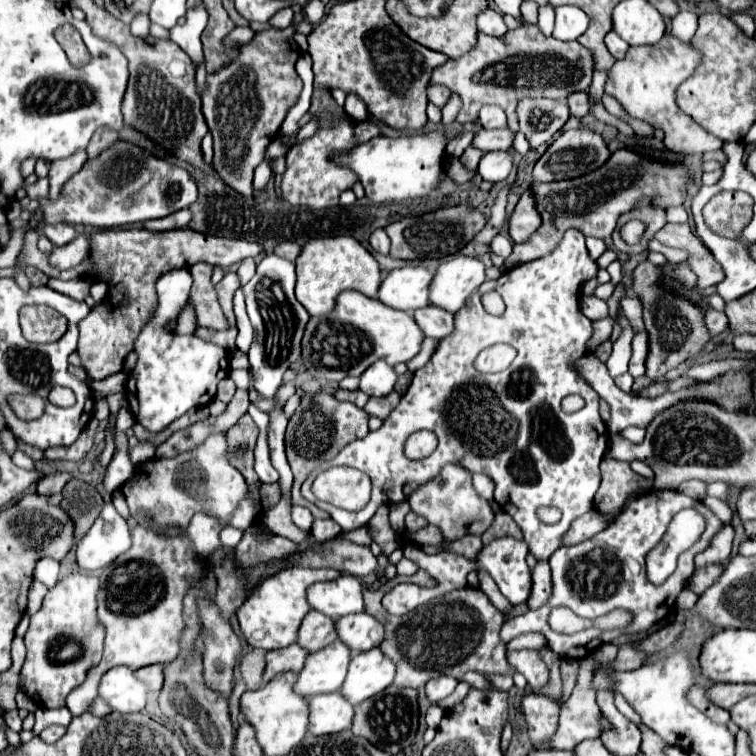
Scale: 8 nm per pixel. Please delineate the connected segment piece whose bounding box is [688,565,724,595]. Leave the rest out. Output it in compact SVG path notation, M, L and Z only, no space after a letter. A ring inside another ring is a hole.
M712 565L712 567L706 567L706 569L696 569L694 575L688 579L688 589L692 589L698 595L702 595L720 577L723 570L722 565Z

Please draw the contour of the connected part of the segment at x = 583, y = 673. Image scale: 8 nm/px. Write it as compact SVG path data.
M594 657L580 659L578 685L574 687L570 699L562 703L558 733L552 739L554 749L574 749L584 739L600 737L600 707L596 695L592 695L590 679L594 673Z

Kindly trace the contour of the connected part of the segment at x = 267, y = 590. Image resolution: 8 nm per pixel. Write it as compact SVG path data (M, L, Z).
M286 567L270 577L264 577L250 593L250 597L244 601L244 605L238 609L238 621L242 627L242 633L246 635L246 641L250 647L262 647L266 651L270 649L282 649L298 641L298 629L304 619L304 615L310 611L306 601L306 589L316 581L332 581L340 573L336 569L312 569L312 567Z

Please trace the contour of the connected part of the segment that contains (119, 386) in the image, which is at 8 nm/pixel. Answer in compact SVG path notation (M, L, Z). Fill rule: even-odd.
M122 371L122 373L116 373L116 375L111 375L105 379L91 382L90 389L95 396L103 398L115 393L124 393L127 379L128 374Z

